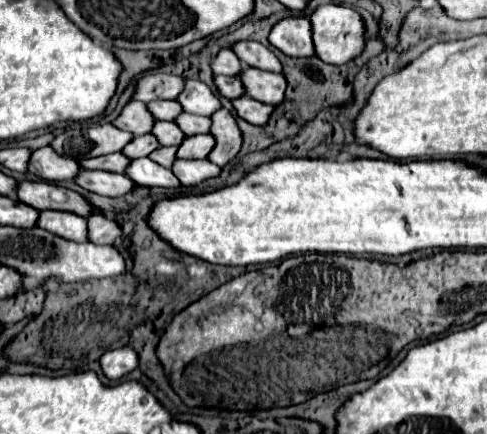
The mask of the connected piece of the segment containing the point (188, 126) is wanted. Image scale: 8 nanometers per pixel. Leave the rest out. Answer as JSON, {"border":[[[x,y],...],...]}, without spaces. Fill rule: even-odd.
{"border":[[[181,113],[173,121],[185,135],[197,135],[197,133],[209,133],[209,117],[197,117],[191,113]]]}

